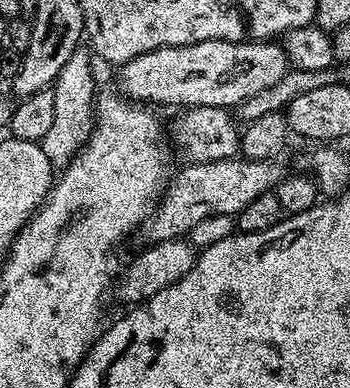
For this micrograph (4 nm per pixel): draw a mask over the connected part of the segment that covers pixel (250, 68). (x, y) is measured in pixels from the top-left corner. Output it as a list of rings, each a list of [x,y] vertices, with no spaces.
[[[210,39],[202,43],[190,43],[178,47],[162,47],[154,51],[146,51],[146,55],[138,55],[124,65],[119,66],[119,88],[131,100],[141,103],[161,101],[164,105],[180,105],[176,107],[191,107],[205,105],[206,107],[238,107],[252,95],[266,91],[278,83],[289,71],[288,57],[284,54],[283,44],[275,40],[266,41],[219,41]]]

